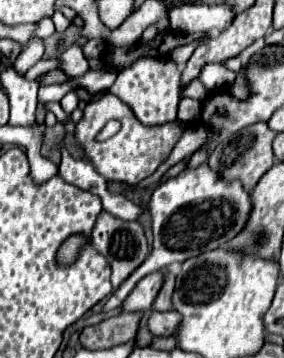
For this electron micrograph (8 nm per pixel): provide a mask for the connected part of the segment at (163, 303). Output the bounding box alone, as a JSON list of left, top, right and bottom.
[154,271,174,309]

